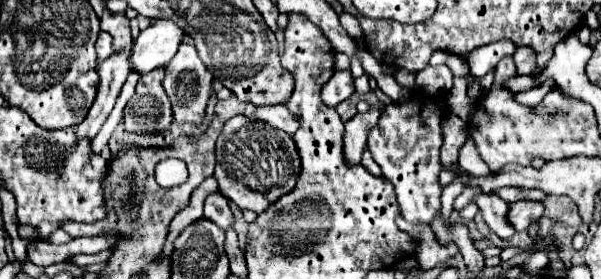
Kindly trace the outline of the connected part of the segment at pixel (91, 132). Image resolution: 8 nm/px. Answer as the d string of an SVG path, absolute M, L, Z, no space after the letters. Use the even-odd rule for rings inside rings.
M114 53L112 57L108 57L98 65L98 75L100 75L98 97L88 117L76 127L78 137L90 137L90 139L96 137L96 133L108 119L128 73L130 73L130 63L128 63L128 57L122 57L122 53Z

